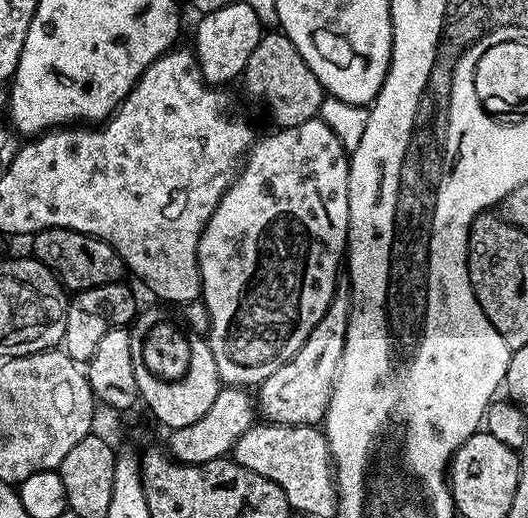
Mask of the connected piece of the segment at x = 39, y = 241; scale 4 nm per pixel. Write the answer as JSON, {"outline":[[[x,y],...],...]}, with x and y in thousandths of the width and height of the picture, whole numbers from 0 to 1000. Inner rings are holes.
{"outline":[[[89,440],[83,448],[64,450],[64,500],[76,502],[85,515],[97,519],[112,535],[112,546],[136,566],[159,564],[193,548],[216,548],[237,525],[233,502],[218,488],[212,471],[189,463],[186,456],[170,456],[129,440]]]}

